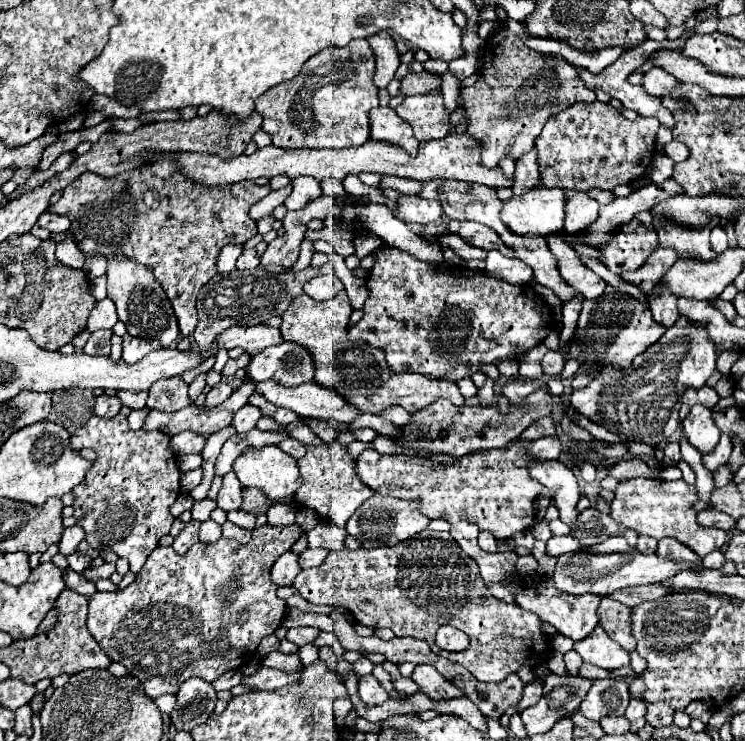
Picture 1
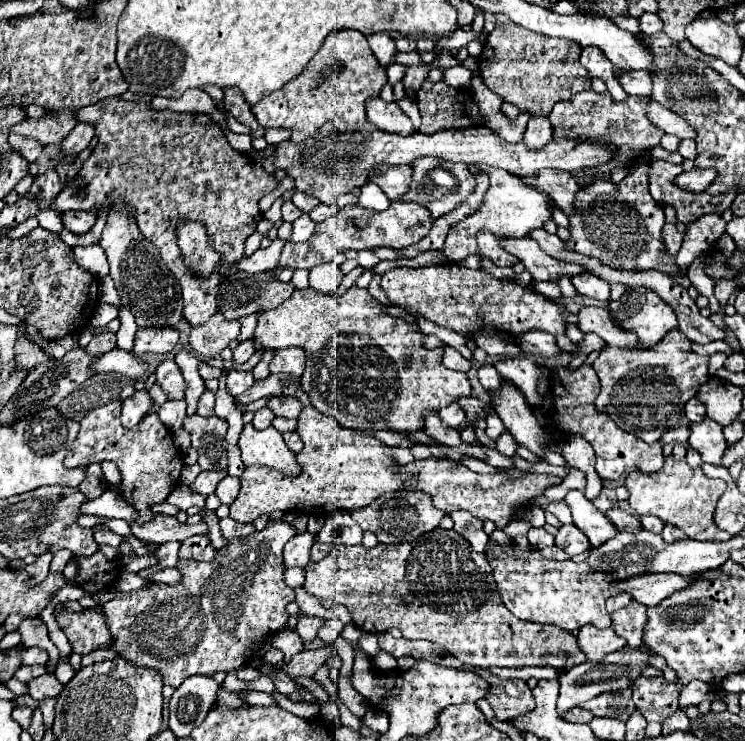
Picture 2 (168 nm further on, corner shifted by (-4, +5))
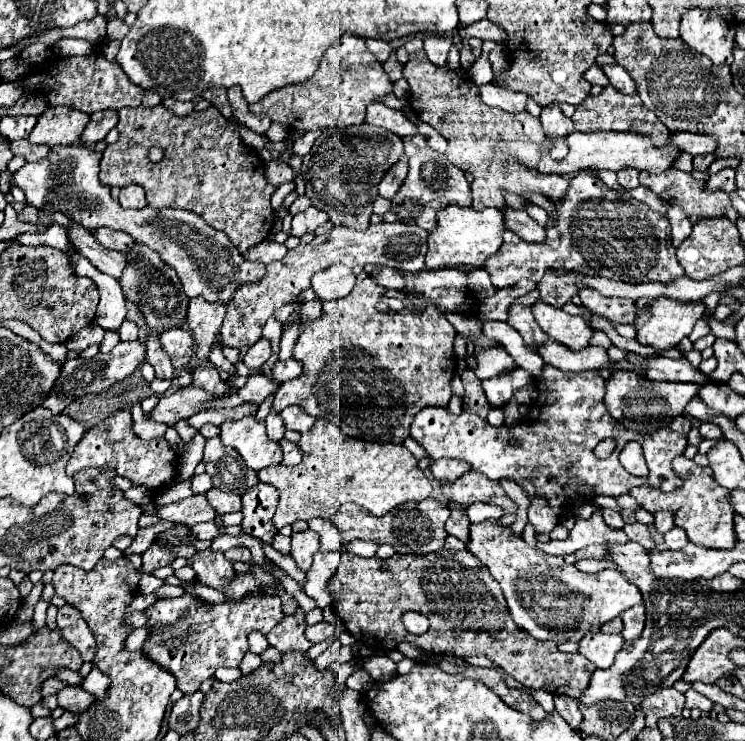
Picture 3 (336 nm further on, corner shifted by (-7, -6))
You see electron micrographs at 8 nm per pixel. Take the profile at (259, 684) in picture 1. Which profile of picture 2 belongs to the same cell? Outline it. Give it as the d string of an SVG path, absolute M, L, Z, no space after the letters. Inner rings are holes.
M323 646L323 648L315 648L315 650L303 650L299 652L289 664L287 664L287 674L291 676L305 676L305 678L313 678L313 674L319 670L319 666L327 660L327 656L331 656L331 646Z

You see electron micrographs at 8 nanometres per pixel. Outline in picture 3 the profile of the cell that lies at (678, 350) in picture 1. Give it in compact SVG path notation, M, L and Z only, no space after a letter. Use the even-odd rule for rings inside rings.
M614 371L610 379L606 379L606 397L604 405L608 413L620 421L626 429L636 431L640 435L656 433L662 427L668 427L674 417L686 411L686 405L698 395L698 383L666 383L666 381L650 381L636 371Z

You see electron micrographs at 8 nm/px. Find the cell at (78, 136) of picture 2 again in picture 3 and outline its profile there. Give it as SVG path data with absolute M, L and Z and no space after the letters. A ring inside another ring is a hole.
M98 111L90 117L82 137L80 137L80 143L88 143L88 147L96 145L98 141L102 141L110 129L114 129L118 123L116 119L116 111Z

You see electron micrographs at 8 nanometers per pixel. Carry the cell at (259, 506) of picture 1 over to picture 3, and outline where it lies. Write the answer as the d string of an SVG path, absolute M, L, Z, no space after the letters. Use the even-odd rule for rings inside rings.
M316 419L314 427L302 433L298 445L304 451L300 465L276 465L258 471L258 479L274 485L280 493L280 503L272 517L276 529L292 525L298 519L310 521L314 517L322 517L332 521L332 515L336 515L344 503L356 503L352 515L368 513L382 517L400 503L430 497L430 481L418 469L418 461L412 457L412 453L402 445L366 443L362 439L346 437L340 427L326 419Z

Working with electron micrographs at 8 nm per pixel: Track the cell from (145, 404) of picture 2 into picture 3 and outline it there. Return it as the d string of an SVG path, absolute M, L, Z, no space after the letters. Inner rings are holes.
M182 387L174 395L160 397L158 405L150 413L146 413L146 419L174 425L178 419L192 417L200 409L208 407L210 401L214 401L216 397L220 395L206 393L204 389L198 389L198 387Z

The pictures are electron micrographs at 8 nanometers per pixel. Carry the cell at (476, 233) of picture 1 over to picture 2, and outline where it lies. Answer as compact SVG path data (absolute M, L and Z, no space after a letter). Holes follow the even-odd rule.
M509 238L509 240L503 240L501 246L507 252L515 254L525 264L525 268L531 272L535 282L557 282L563 276L573 278L579 272L585 272L581 264L559 262L549 254L541 252L541 248L533 244L531 238Z

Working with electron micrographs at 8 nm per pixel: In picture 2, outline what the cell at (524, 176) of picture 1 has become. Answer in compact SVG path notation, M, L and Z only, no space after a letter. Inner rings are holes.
M531 116L529 124L527 124L527 132L525 132L525 144L529 144L531 148L541 148L547 144L547 140L551 140L553 136L553 128L549 118L545 116Z

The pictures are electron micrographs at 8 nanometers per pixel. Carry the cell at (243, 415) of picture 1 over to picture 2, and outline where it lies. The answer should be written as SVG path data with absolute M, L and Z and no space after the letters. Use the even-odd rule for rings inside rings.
M261 408L261 410L255 414L255 418L253 418L253 426L255 426L257 430L265 430L265 428L271 426L273 418L275 418L275 414L273 414L269 408Z

